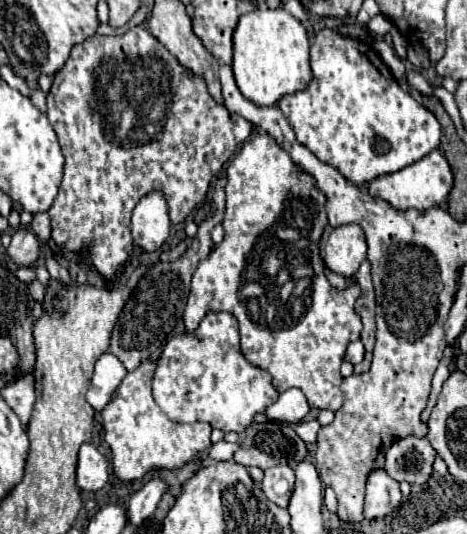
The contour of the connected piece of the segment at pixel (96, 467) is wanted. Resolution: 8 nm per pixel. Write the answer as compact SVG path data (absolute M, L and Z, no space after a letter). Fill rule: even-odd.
M82 444L78 452L78 468L76 468L76 484L82 490L96 492L110 478L110 464L98 452L94 444Z

